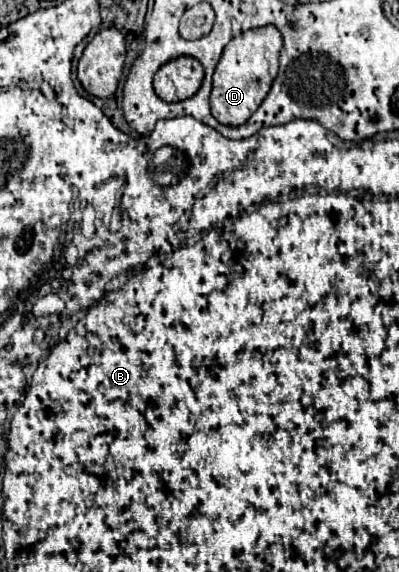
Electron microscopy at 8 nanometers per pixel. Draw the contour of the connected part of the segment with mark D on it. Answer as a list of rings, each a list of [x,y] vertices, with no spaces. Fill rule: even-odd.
[[[273,25],[243,31],[239,37],[227,43],[215,67],[211,91],[211,113],[219,123],[237,127],[243,125],[257,111],[261,101],[267,97],[273,79],[277,77],[281,47],[283,37]]]

